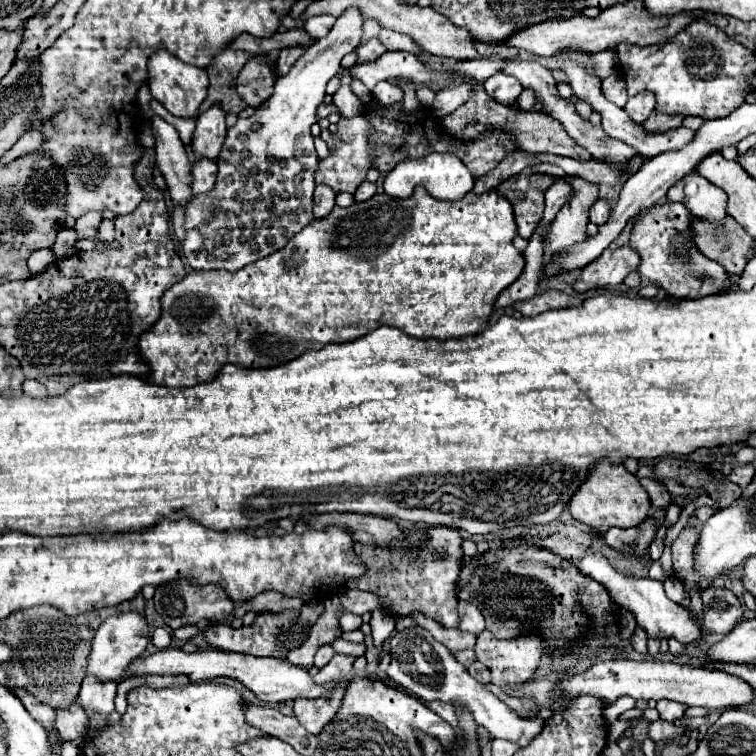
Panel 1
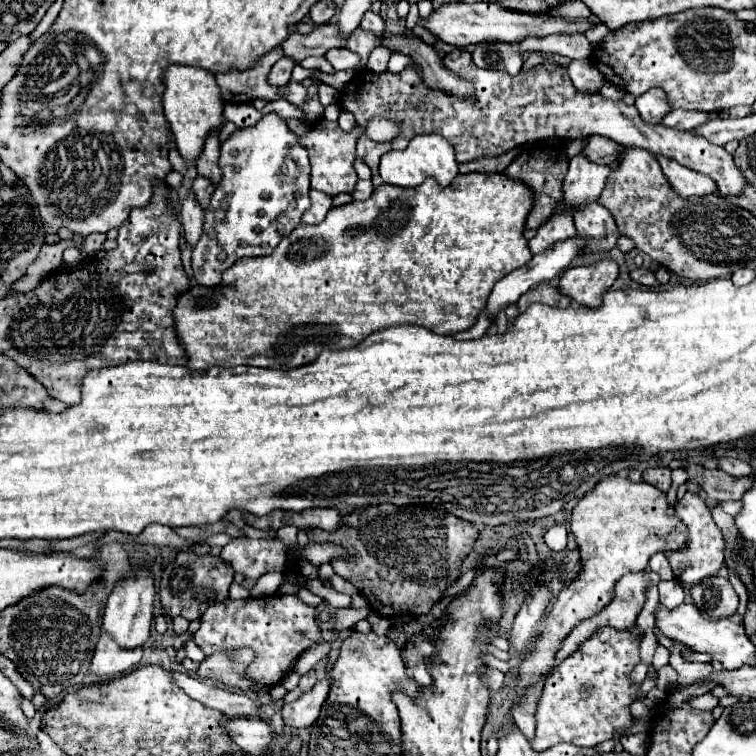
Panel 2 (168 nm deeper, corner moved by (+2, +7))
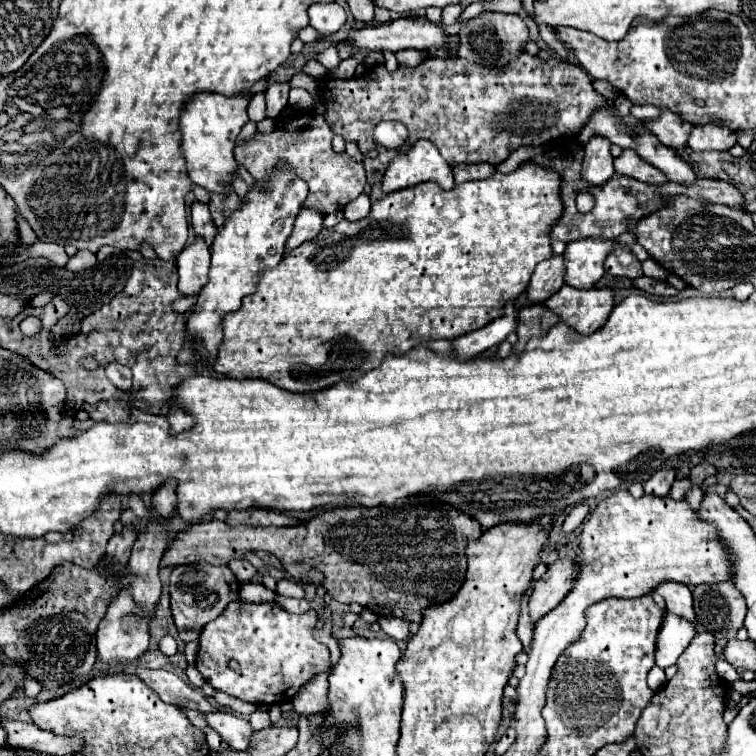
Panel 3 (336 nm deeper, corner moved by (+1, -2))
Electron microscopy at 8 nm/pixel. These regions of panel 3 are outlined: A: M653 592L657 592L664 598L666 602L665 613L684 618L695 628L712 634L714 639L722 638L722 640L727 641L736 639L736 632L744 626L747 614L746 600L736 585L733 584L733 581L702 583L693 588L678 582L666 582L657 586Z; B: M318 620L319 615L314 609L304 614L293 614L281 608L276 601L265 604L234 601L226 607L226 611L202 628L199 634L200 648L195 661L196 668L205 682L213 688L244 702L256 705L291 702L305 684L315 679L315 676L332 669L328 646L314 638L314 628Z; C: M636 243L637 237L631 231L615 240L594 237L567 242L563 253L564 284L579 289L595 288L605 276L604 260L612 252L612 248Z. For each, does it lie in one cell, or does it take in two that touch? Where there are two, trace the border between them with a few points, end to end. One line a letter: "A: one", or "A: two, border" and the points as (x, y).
A: two, border (692, 588), (690, 590), (692, 604), (698, 627)
B: one
C: one

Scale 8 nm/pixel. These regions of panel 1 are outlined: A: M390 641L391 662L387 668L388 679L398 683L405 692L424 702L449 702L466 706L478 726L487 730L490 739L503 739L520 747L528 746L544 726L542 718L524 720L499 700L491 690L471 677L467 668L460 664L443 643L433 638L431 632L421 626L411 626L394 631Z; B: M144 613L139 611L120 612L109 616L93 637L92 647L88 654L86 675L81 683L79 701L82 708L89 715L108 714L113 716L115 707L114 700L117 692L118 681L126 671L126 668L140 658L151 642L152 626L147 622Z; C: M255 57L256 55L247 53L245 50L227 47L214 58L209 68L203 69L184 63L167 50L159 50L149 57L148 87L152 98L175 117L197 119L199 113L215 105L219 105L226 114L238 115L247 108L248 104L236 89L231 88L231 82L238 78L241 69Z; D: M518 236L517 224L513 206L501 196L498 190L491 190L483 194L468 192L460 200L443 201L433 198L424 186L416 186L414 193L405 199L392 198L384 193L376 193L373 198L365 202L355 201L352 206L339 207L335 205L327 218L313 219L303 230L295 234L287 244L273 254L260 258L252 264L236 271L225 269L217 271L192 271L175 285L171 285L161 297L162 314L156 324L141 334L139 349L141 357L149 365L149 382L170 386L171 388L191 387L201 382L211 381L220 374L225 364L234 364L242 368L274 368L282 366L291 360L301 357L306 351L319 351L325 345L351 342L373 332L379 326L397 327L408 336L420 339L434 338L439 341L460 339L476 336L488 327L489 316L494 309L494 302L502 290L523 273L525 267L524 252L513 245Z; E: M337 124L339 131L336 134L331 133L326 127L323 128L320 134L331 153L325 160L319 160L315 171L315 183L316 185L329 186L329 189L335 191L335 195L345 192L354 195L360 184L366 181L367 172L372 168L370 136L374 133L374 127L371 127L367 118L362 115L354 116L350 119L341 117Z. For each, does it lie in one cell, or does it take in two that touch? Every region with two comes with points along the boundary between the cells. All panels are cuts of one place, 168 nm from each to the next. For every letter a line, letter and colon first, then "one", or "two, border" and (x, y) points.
A: one
B: two, border (86, 674), (91, 673), (101, 680), (117, 681)
C: two, border (206, 69), (209, 85), (207, 94), (199, 106), (200, 112)
D: one
E: one

